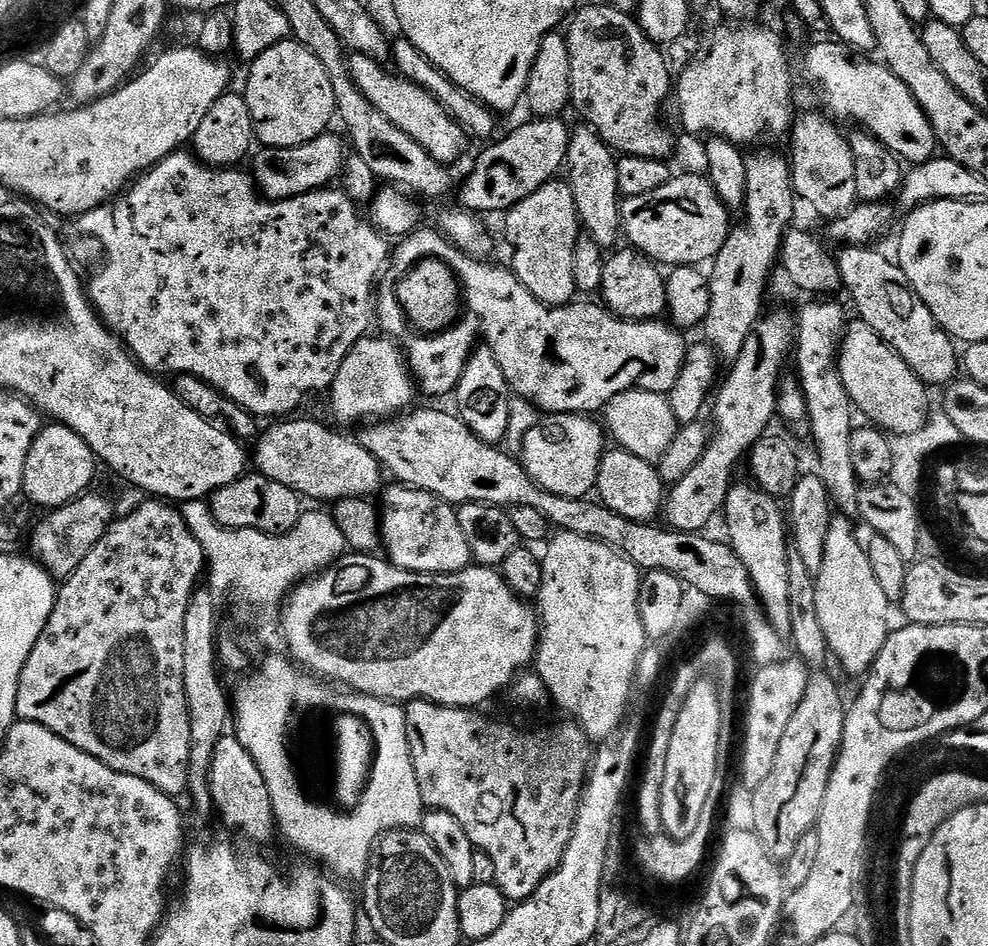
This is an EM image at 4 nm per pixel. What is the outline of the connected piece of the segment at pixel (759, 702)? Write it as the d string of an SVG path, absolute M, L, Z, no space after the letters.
M797 657L791 658L790 660L784 658L773 664L759 667L750 688L740 782L751 792L756 790L772 772L788 721L796 712L807 688L809 678L807 664Z

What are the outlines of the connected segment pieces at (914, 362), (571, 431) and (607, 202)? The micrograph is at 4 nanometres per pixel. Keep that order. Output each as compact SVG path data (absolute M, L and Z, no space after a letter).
M844 246L838 252L840 282L856 303L855 315L865 320L904 359L925 386L951 384L962 368L957 345L913 292L899 263L872 250L868 246Z
M558 412L545 415L529 430L524 439L522 463L534 483L550 494L579 500L585 499L595 489L600 461L606 451L606 432L592 420L595 419L588 414Z
M587 126L571 129L568 143L566 176L575 196L576 212L580 216L583 229L603 250L613 249L620 238L620 191L618 190L617 157L599 133Z

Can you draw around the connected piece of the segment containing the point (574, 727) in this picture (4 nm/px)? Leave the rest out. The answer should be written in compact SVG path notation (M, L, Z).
M409 700L402 722L408 728L414 774L425 805L446 810L458 818L462 830L470 834L470 842L490 858L496 887L509 901L519 902L533 896L540 883L562 862L594 759L594 744L571 718L545 728L519 728L478 713L471 708L448 708L429 700Z

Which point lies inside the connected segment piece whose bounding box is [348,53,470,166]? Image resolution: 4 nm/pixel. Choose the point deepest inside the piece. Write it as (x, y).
(410, 107)

